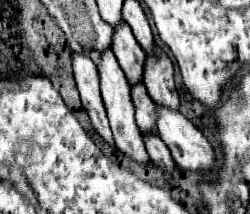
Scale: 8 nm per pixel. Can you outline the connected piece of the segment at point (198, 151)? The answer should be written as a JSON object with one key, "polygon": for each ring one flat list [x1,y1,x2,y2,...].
{"polygon":[[156,106,158,136,168,146,174,162,184,170,210,170,214,150,204,134,180,112,166,106]]}

